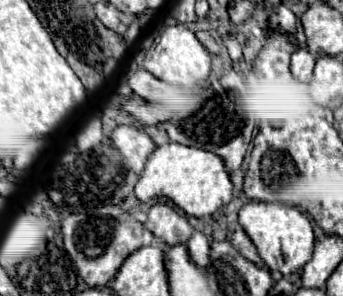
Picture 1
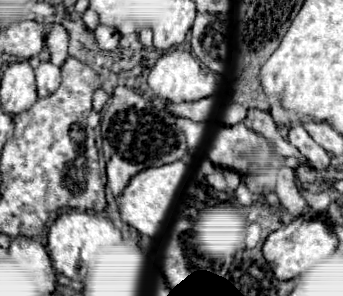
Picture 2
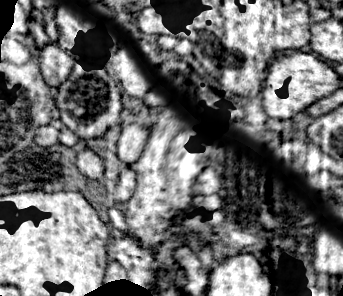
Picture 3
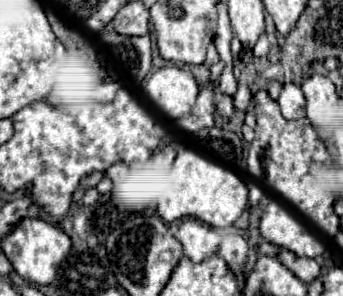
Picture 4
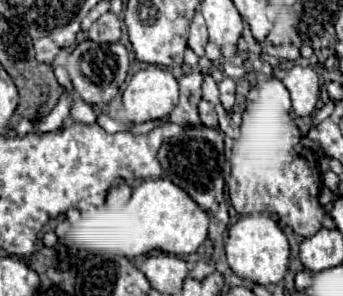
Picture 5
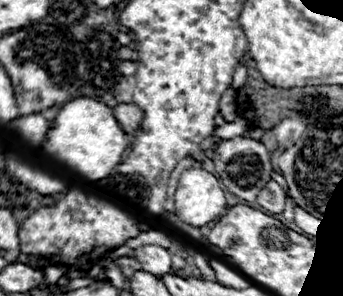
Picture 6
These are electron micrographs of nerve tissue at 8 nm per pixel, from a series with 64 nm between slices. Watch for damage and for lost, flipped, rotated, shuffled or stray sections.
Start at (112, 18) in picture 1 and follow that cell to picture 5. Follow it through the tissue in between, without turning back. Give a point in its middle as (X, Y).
(46, 49)

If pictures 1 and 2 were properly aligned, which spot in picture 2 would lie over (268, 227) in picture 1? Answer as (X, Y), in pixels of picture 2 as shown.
(89, 238)

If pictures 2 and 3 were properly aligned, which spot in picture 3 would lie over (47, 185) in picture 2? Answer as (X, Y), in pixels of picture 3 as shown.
(258, 35)

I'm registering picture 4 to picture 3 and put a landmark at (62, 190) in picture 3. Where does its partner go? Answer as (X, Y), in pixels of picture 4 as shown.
(60, 40)

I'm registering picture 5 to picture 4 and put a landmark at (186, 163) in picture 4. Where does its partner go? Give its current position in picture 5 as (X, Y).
(145, 193)

